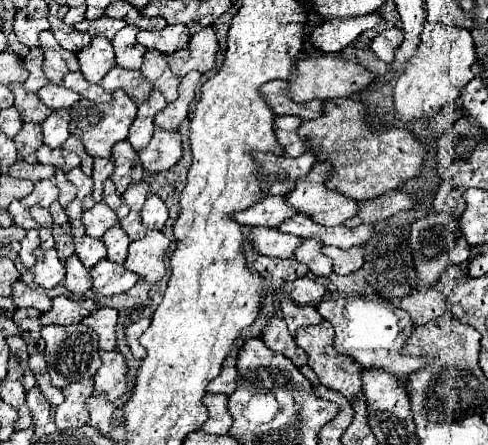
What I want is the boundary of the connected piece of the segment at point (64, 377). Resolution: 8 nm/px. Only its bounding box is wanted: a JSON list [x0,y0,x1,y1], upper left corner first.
[41,323,99,389]

